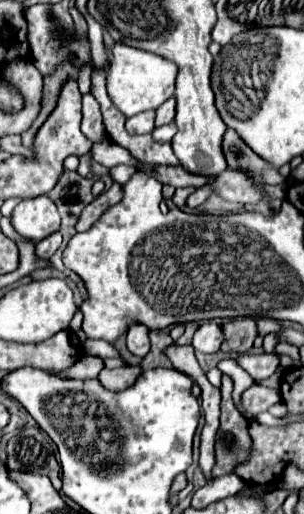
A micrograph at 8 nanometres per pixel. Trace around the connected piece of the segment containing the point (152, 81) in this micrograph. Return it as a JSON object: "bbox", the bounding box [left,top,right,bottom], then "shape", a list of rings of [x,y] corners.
{"bbox":[108,43,178,117],"shape":[[[116,43],[112,47],[112,57],[110,57],[108,93],[114,105],[118,105],[118,109],[126,117],[132,117],[148,109],[158,109],[166,99],[170,99],[174,95],[176,73],[178,73],[178,67],[174,61],[148,51],[128,47],[124,43]]]}

